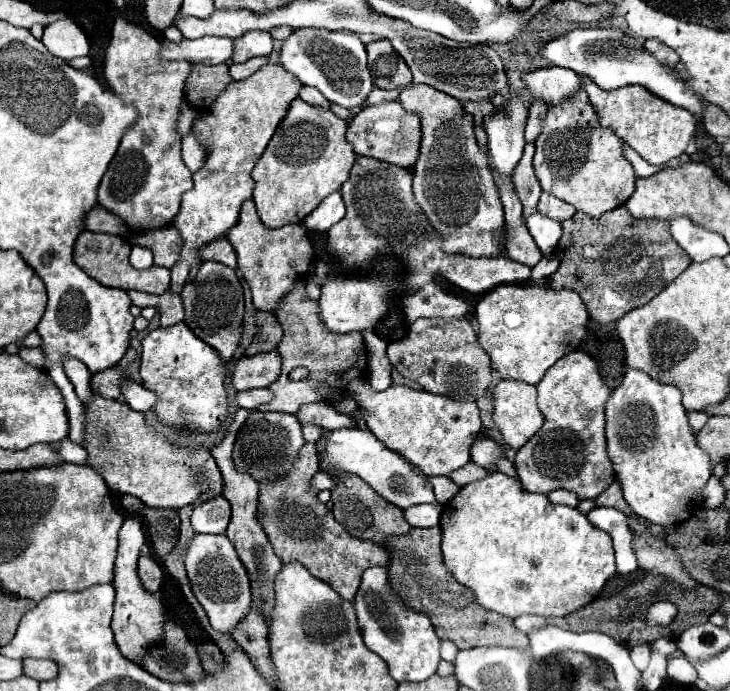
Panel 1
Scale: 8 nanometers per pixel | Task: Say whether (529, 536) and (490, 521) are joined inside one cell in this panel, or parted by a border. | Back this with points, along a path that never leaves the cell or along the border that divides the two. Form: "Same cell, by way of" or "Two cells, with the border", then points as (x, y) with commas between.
Same cell, by way of (509, 530)

